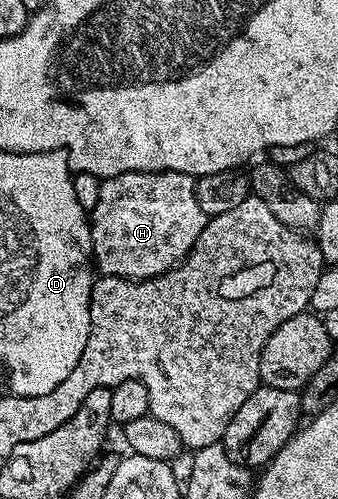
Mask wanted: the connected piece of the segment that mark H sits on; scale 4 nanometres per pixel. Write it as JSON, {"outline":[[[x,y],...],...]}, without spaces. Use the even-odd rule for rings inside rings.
{"outline":[[[163,171],[106,177],[101,182],[99,201],[95,203],[89,217],[96,272],[106,277],[122,277],[128,281],[152,281],[154,277],[180,265],[189,256],[206,220],[203,207],[199,207],[199,199],[195,199],[194,178],[186,173]]]}

